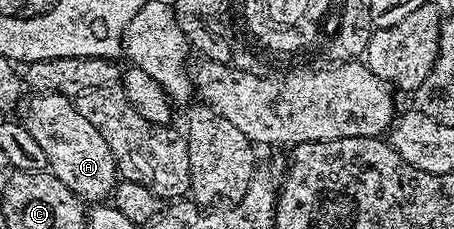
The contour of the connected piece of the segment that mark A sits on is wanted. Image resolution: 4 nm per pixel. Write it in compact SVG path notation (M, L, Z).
M44 92L31 95L29 98L31 100L26 104L26 113L20 116L20 123L28 130L28 134L32 134L32 138L36 138L36 142L40 142L49 171L53 172L56 178L60 178L60 182L64 182L68 190L77 194L79 200L105 201L113 193L120 177L112 150L108 150L108 142L104 142L104 134L100 134L100 130L96 130L96 126L92 126L88 118L80 115L80 110L76 110L73 99L69 96L62 96L58 92Z

